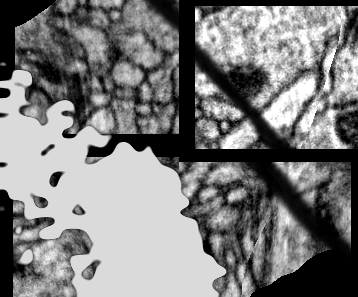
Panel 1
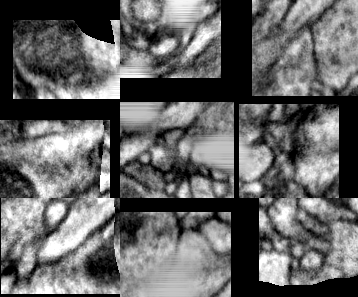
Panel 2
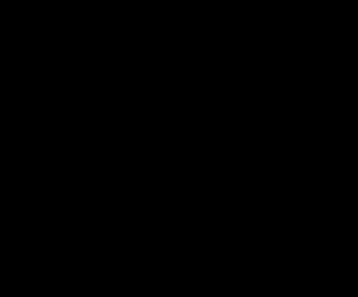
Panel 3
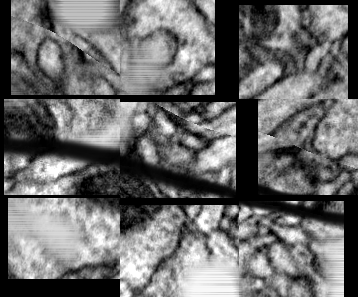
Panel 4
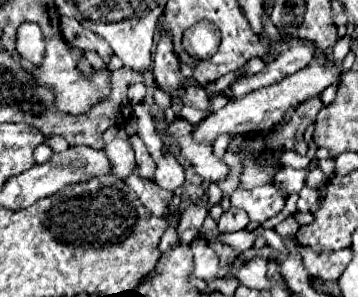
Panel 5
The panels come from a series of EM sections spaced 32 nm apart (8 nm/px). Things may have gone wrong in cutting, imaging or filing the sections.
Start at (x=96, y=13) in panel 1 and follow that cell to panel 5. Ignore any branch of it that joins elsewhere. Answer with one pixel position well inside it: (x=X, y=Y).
(x=206, y=262)

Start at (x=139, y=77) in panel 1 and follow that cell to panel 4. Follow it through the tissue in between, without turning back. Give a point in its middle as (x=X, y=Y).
(x=239, y=233)

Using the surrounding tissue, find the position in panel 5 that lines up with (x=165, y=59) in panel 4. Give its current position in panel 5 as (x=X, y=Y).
(x=208, y=50)

